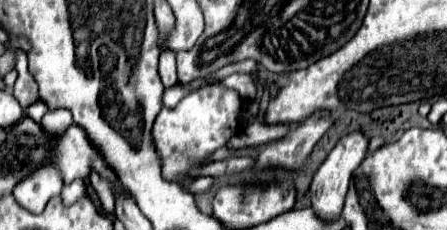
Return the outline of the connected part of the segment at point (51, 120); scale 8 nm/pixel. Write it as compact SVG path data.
M55 109L55 111L47 111L45 117L41 119L41 125L47 133L51 135L59 135L63 133L69 125L73 123L73 117L67 109Z

